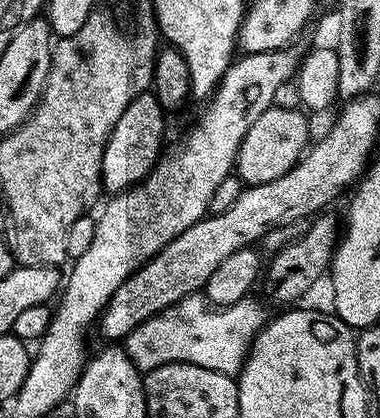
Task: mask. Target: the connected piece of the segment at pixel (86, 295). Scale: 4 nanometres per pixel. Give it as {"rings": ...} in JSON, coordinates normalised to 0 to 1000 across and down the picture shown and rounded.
{"rings":[[[747,117],[742,122],[711,122],[708,127],[676,127],[629,136],[608,153],[608,163],[592,175],[592,184],[566,211],[563,227],[555,230],[545,256],[534,266],[534,278],[524,285],[524,297],[495,318],[482,333],[482,344],[463,356],[453,371],[432,368],[397,402],[387,426],[371,438],[334,457],[316,457],[295,464],[282,488],[268,488],[271,507],[258,507],[250,529],[250,555],[245,579],[234,584],[234,596],[213,605],[208,620],[184,632],[187,660],[174,660],[171,679],[161,691],[161,713],[153,718],[155,737],[142,737],[134,775],[124,782],[111,811],[100,813],[95,837],[87,849],[89,866],[103,868],[200,868],[200,880],[226,878],[234,856],[229,840],[229,789],[242,789],[245,775],[268,754],[287,711],[318,691],[318,682],[350,656],[371,634],[382,634],[445,577],[476,567],[487,548],[497,548],[518,529],[529,529],[555,500],[561,462],[571,462],[571,443],[592,433],[618,409],[624,366],[634,356],[634,337],[645,318],[655,318],[666,289],[687,280],[726,244],[734,215],[745,206],[763,201],[782,177],[782,132],[776,141],[774,120]]]}

